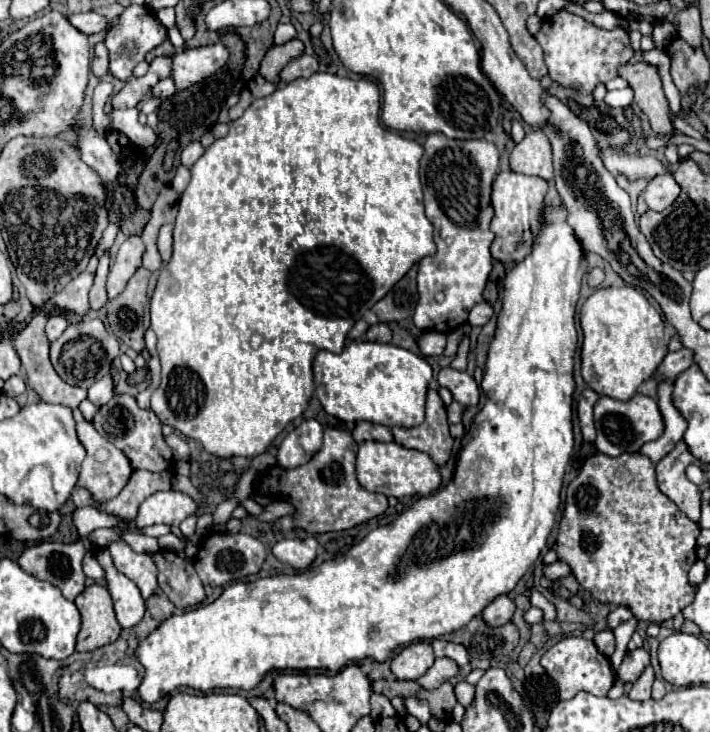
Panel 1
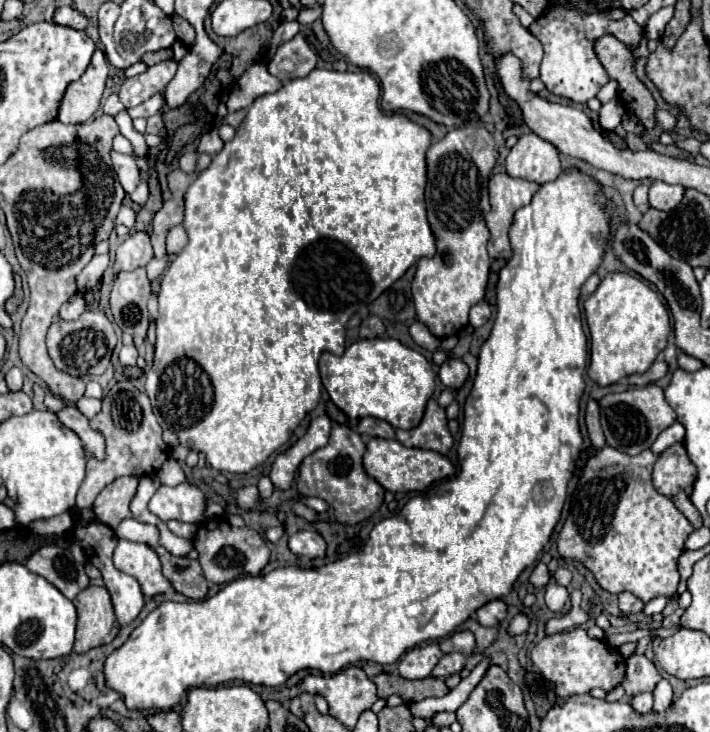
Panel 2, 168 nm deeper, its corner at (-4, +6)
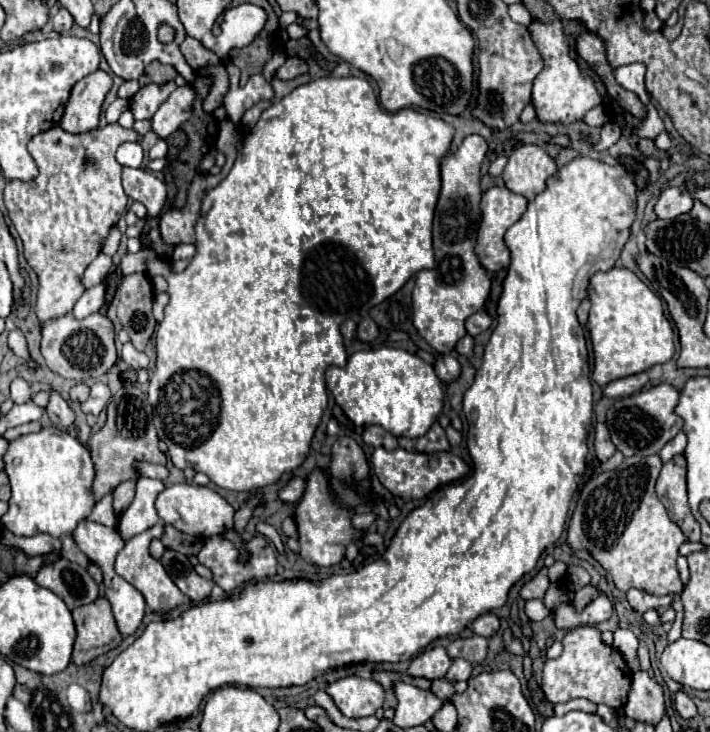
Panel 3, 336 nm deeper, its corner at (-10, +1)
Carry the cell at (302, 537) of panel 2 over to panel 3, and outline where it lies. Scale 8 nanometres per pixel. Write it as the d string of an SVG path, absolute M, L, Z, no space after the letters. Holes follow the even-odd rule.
M314 471L308 477L306 483L306 493L304 499L300 501L296 513L294 513L294 521L298 525L298 541L300 541L300 557L318 565L318 567L330 567L342 561L346 545L350 541L354 541L354 537L360 537L362 533L356 531L350 525L350 513L346 509L342 509L338 503L334 503L328 495L326 489L326 479L322 471Z

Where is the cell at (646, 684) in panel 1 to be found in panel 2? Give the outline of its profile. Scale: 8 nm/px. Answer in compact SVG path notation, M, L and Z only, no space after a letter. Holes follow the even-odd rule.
M638 694L632 698L632 708L638 714L648 714L652 710L652 694Z

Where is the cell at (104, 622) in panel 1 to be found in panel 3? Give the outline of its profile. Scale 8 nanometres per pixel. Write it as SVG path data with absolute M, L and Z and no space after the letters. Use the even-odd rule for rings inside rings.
M98 597L96 601L82 605L72 611L76 623L76 643L72 661L76 665L86 665L102 653L118 647L122 635L116 627L110 603L106 597Z

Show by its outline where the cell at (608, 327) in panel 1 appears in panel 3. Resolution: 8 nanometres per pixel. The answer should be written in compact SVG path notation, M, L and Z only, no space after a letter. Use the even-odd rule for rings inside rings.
M614 267L606 273L596 273L590 281L588 287L588 297L592 301L590 307L590 317L588 317L588 329L590 329L590 339L594 347L594 373L592 379L598 385L608 385L614 379L622 379L634 373L642 373L650 369L656 363L666 363L674 355L674 331L670 321L664 315L662 299L644 283L640 281L630 269L624 267Z

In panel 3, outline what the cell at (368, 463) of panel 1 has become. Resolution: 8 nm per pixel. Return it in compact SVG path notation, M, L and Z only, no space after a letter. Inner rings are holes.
M378 447L374 449L370 461L376 477L392 495L412 497L412 499L422 499L428 493L432 493L436 487L456 481L468 473L468 465L454 453L416 453L416 451L406 451L402 447L386 451L384 447Z

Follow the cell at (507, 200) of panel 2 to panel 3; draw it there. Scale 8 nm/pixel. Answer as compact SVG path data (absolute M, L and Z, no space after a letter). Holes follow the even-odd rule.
M492 187L488 189L484 195L482 195L482 223L480 223L480 229L478 229L478 239L476 239L476 253L480 257L480 263L484 265L486 271L494 273L494 271L500 271L504 267L510 265L510 251L504 243L504 233L508 231L510 225L514 225L526 211L528 207L528 199L524 195L516 195L512 193L510 189L506 187Z

